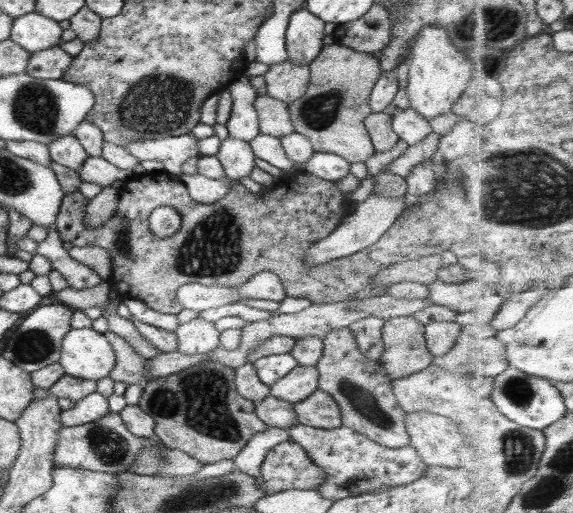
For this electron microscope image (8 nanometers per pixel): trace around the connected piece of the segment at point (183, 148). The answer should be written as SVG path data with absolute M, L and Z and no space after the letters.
M192 134L138 140L128 143L125 150L142 165L152 160L162 161L166 173L178 177L182 174L182 164L192 156L199 156L196 138Z

